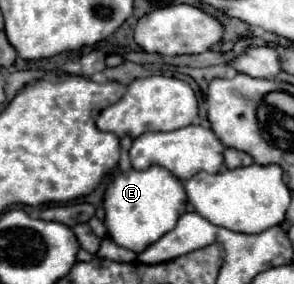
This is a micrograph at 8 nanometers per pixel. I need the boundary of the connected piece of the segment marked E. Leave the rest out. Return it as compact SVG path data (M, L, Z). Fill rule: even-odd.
M151 166L147 170L117 172L105 192L105 226L109 236L123 248L143 252L161 236L175 228L179 216L185 214L183 184L165 168Z

